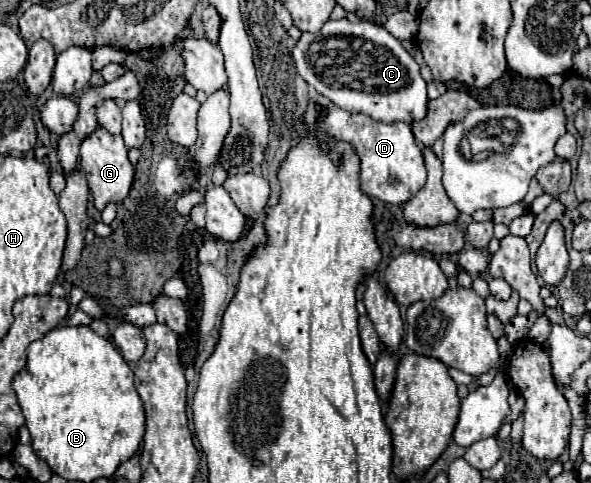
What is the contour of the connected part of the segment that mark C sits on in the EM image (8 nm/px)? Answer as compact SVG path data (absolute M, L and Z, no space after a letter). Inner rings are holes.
M347 18L327 20L319 32L301 34L293 50L293 60L299 74L305 74L303 80L307 84L311 84L319 94L327 96L335 106L347 112L359 112L385 124L413 124L417 120L423 120L427 114L427 84L419 74L419 64L411 58L411 54L401 46L397 38L393 38L383 26L377 26L369 20L355 24ZM349 70L371 72L371 88L347 88L347 84L351 82L351 78L347 76Z

